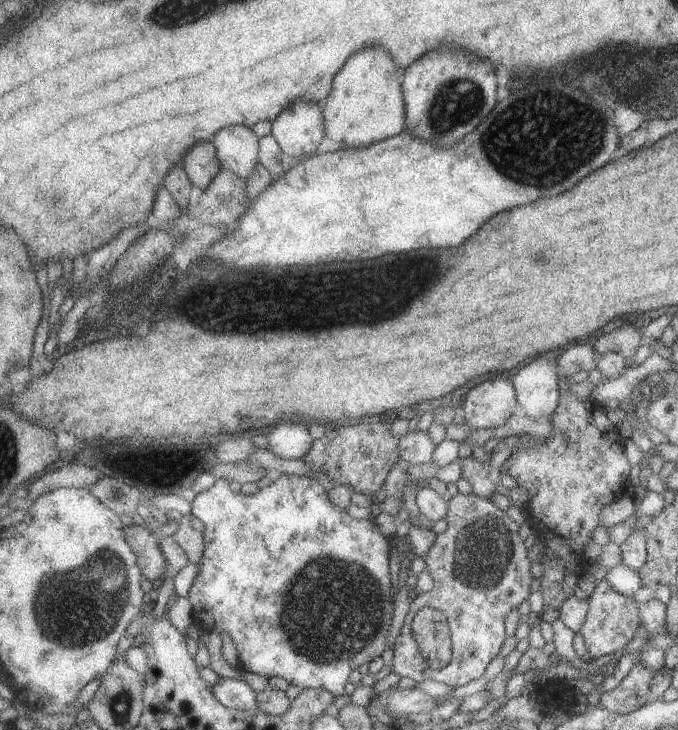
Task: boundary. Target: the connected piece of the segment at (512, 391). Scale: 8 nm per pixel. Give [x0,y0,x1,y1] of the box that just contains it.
[462,380,521,430]

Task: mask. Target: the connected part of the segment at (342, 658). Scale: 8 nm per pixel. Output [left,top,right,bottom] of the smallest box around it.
[190,474,397,696]

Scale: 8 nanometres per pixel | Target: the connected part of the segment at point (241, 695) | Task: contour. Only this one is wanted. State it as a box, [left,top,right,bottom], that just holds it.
[210,677,262,711]

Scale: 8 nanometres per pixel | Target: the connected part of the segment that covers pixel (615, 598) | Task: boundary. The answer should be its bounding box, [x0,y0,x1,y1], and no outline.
[580,578,644,658]

